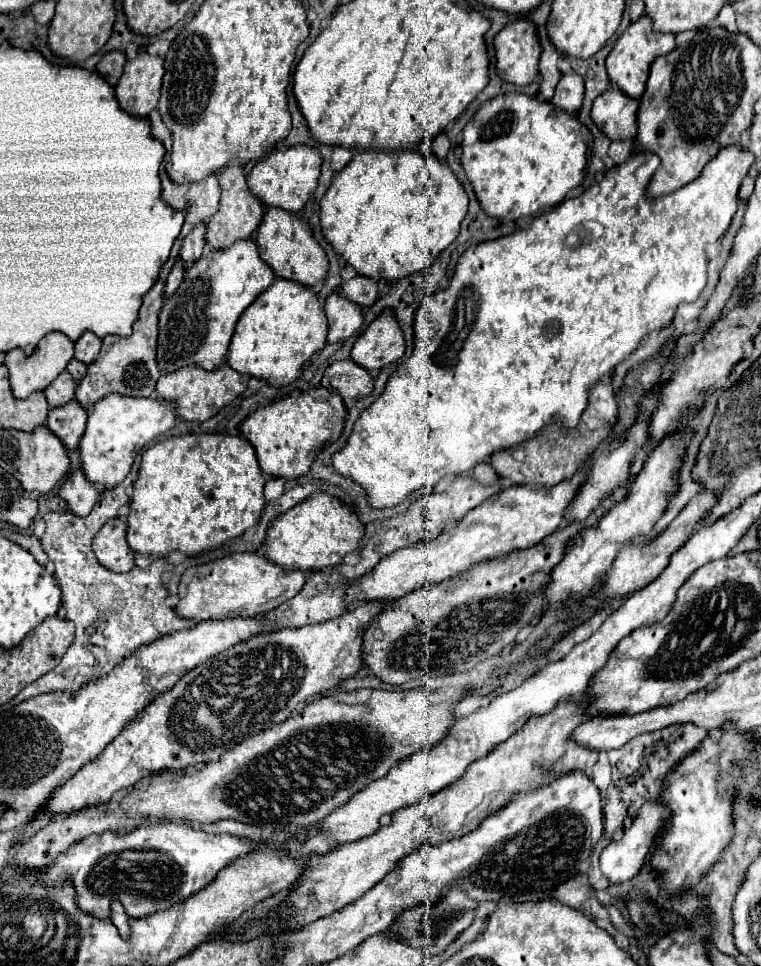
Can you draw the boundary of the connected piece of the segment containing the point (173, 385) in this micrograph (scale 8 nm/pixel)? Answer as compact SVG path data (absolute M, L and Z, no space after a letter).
M222 364L218 370L208 372L200 366L186 366L172 374L162 374L156 384L156 394L160 400L174 404L174 410L180 420L188 422L204 422L212 418L220 408L230 404L236 396L240 396L248 386L250 376L234 372L228 364Z

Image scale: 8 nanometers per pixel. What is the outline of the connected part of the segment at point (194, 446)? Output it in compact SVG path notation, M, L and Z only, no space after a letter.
M184 434L152 444L142 454L128 514L128 544L134 552L166 558L172 552L194 556L216 548L252 528L264 508L264 476L258 458L242 436Z

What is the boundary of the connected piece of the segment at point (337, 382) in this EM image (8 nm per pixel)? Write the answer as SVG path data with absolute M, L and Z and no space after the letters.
M352 360L334 362L322 376L322 386L332 388L330 392L348 398L364 398L372 392L372 376Z

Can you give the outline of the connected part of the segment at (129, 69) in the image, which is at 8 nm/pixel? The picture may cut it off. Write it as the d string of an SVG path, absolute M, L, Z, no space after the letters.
M140 52L134 60L126 62L124 74L120 76L116 84L116 100L124 112L128 112L130 116L146 118L158 106L160 86L162 86L162 76L164 76L162 64L164 60L160 56L150 56L148 52Z

